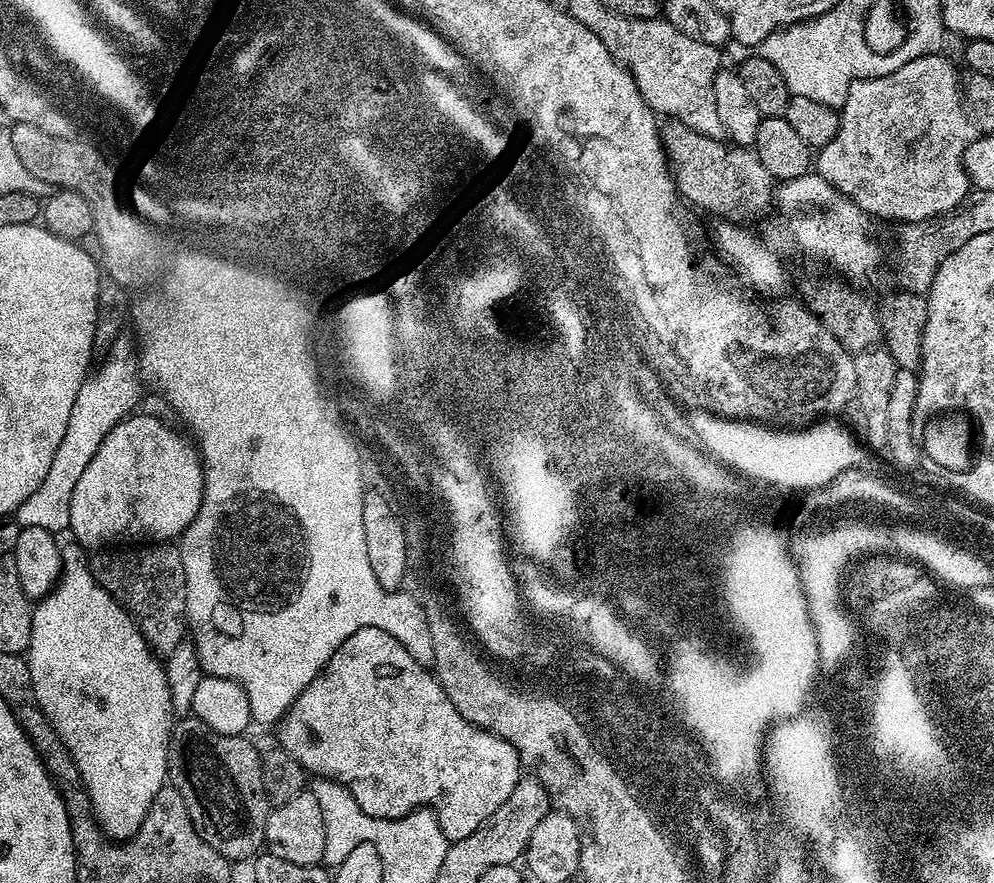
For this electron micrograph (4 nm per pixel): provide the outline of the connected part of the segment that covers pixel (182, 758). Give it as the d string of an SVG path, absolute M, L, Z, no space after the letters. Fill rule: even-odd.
M180 718L172 725L172 737L168 739L168 780L171 787L176 788L182 798L186 798L186 810L190 810L190 818L198 834L230 862L244 860L247 856L255 857L264 844L270 805L262 786L260 757L261 753L256 752L248 738L218 734L218 730L210 730L210 726L201 720Z

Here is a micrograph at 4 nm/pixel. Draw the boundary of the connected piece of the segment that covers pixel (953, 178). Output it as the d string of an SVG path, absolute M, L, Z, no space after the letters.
M944 54L916 56L914 62L906 62L906 66L898 66L898 70L894 70L885 76L871 76L870 78L853 80L848 88L844 107L839 109L839 113L838 134L834 134L830 143L815 153L814 168L823 180L830 182L830 186L834 186L834 190L846 194L846 198L850 198L850 202L857 204L863 212L868 213L877 221L935 220L943 216L945 212L953 212L964 201L965 196L970 191L968 175L964 169L964 152L976 141L978 129L968 117L968 109L964 103L964 93L962 91L962 79L960 80L955 66L944 57Z

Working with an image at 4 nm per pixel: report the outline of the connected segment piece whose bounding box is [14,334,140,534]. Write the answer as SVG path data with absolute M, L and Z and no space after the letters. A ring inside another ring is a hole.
M121 334L116 337L112 347L107 349L105 356L108 357L101 364L99 361L82 382L82 390L78 390L78 398L74 398L74 406L70 410L70 422L66 426L66 434L54 454L54 462L50 462L50 470L46 478L42 478L42 486L38 486L38 490L34 490L34 494L30 494L30 498L26 498L26 502L22 502L14 513L14 519L20 523L21 528L42 526L42 530L50 530L57 534L67 529L70 522L70 498L74 498L74 486L78 486L78 478L82 478L82 470L90 466L90 458L98 454L98 446L102 446L106 434L110 434L110 430L114 430L114 426L118 426L118 422L125 419L135 409L132 407L139 402L140 368L136 365L136 348L126 336Z

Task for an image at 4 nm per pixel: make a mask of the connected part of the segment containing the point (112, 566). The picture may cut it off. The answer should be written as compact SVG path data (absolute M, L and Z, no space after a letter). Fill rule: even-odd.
M148 542L143 546L96 550L91 553L90 563L94 578L129 612L157 656L166 658L174 646L185 643L186 570L175 543Z

